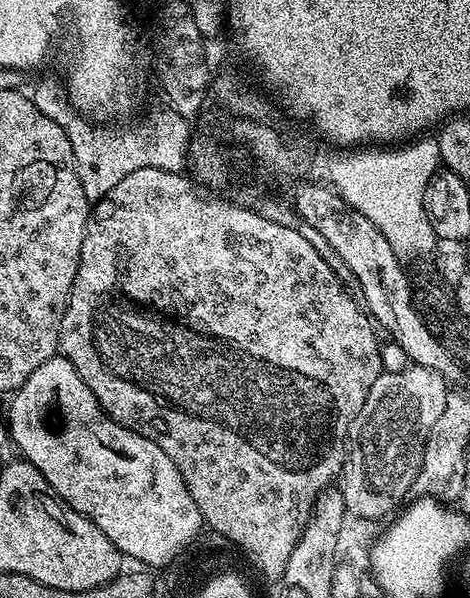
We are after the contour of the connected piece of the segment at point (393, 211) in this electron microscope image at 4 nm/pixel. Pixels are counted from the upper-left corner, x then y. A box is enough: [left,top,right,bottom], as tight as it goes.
[330,139,440,263]

